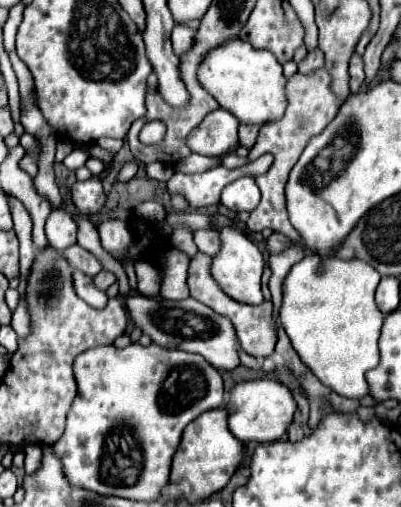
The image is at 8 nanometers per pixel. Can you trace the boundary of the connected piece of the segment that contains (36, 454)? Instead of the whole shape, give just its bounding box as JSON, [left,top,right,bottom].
[23,445,43,475]

